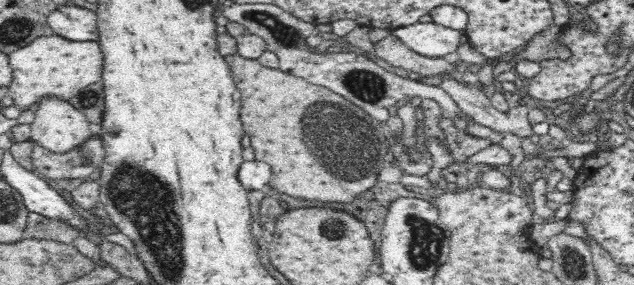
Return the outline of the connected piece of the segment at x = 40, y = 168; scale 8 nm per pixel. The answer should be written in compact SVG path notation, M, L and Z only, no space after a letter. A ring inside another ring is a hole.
M93 135L89 137L81 147L73 149L73 151L67 151L67 153L53 153L44 147L41 147L35 141L32 141L33 151L31 154L31 162L36 169L37 174L42 173L49 179L82 179L89 177L91 173L97 171L97 167L100 167L103 158L105 157L104 147L99 135Z

